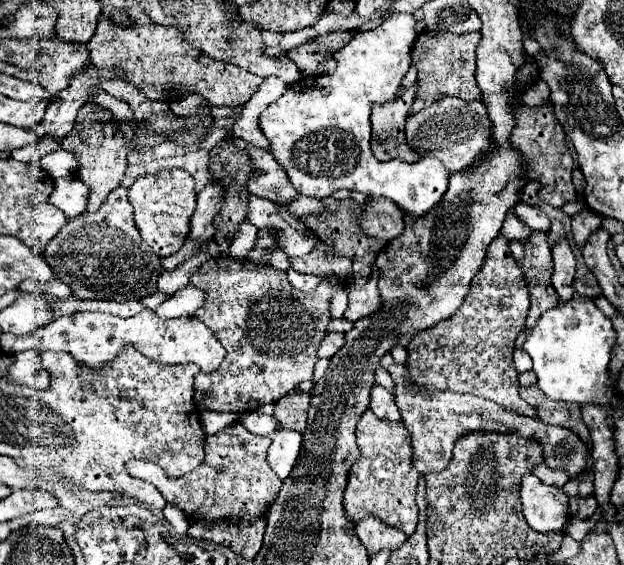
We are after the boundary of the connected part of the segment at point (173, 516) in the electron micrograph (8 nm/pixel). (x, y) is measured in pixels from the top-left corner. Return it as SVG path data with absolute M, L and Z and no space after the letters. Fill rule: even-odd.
M166 505L166 507L164 507L164 517L166 517L166 521L170 523L170 527L172 527L176 533L180 533L180 535L186 533L190 519L188 519L188 515L184 515L184 511L178 511L178 507Z

